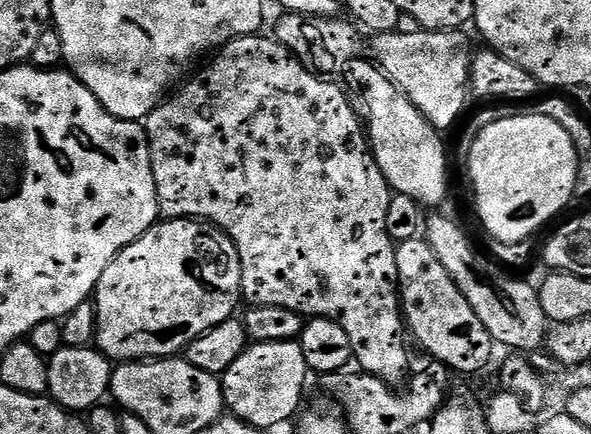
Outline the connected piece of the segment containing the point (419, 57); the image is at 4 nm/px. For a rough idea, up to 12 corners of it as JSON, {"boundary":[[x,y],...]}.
{"boundary":[[463,30],[375,36],[379,66],[441,133],[470,100]]}

